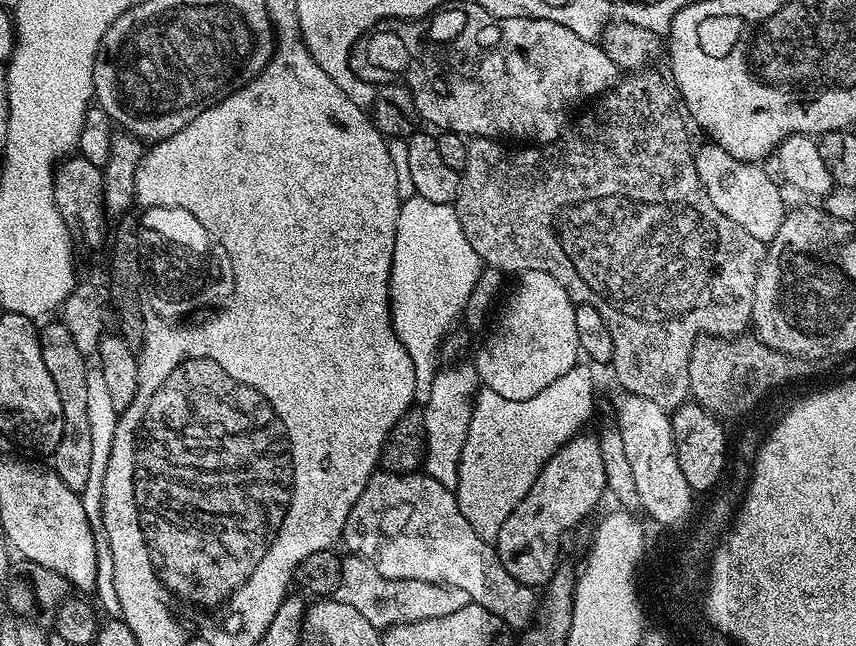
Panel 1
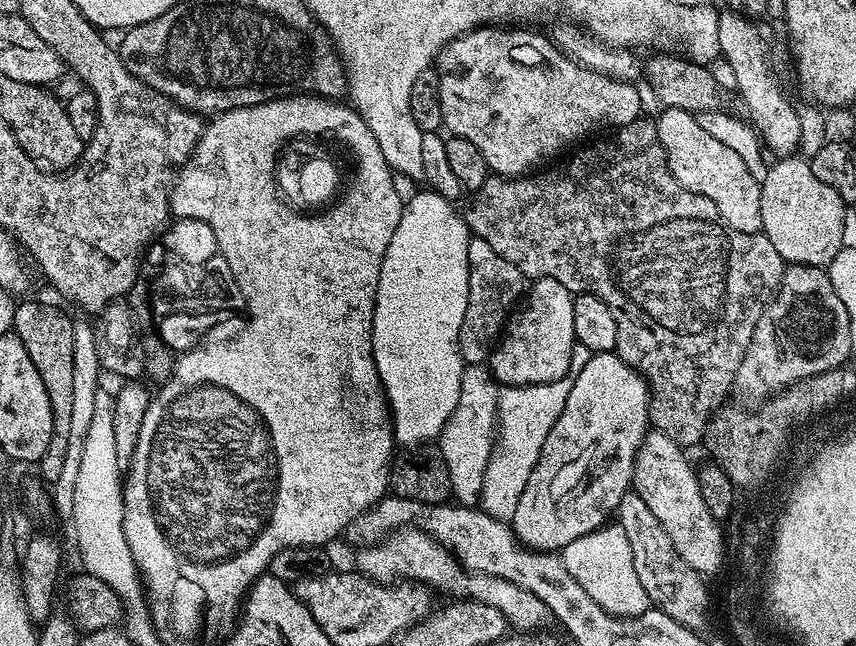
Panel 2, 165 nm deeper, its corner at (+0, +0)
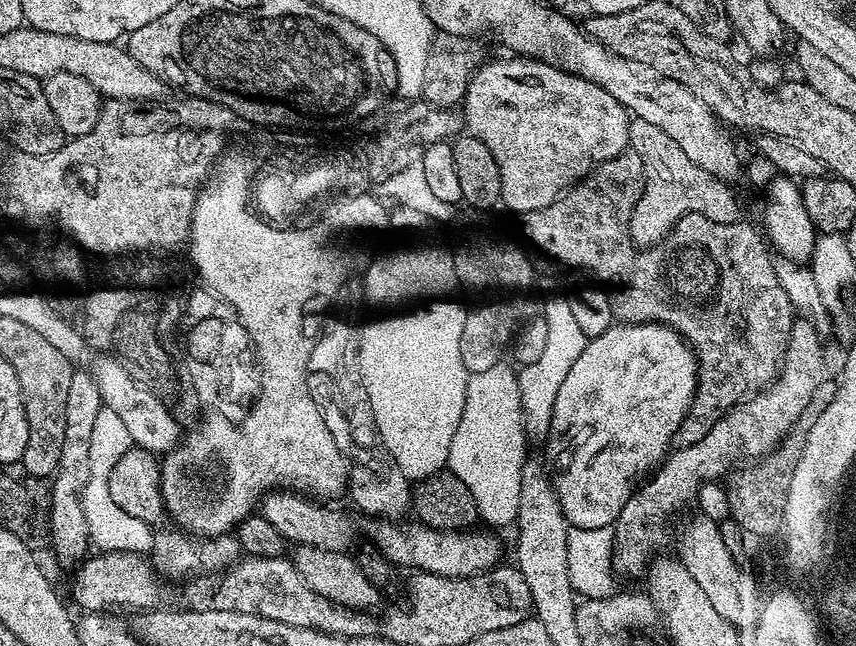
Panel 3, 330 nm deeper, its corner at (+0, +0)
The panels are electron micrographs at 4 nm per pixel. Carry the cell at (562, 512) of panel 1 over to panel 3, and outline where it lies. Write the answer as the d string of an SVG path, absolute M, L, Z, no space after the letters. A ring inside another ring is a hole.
M617 323L608 328L606 334L593 336L585 343L582 354L578 354L578 362L574 362L574 366L570 366L570 374L566 374L566 379L562 381L562 386L558 389L558 398L554 402L554 414L552 415L552 428L556 430L564 428L557 434L556 441L552 444L553 450L556 451L552 456L552 468L556 471L554 485L557 497L560 499L561 510L564 512L567 523L573 529L591 530L615 525L622 506L626 506L626 502L632 497L634 485L637 483L637 481L635 482L636 475L644 471L647 473L653 466L659 465L669 451L675 434L684 421L684 415L692 407L692 400L696 397L697 371L696 353L688 347L687 340L679 332L673 328L666 328L663 324Z

